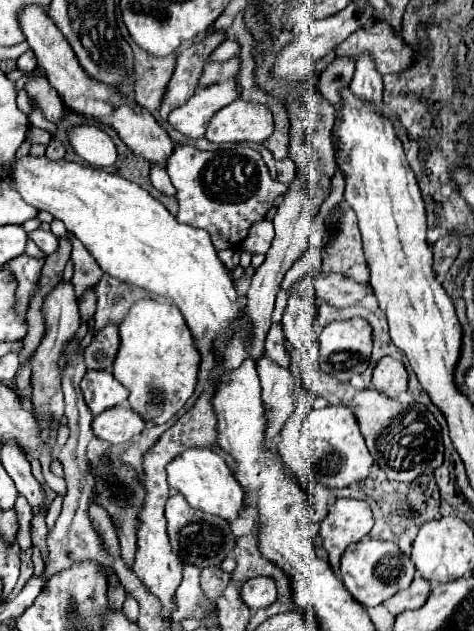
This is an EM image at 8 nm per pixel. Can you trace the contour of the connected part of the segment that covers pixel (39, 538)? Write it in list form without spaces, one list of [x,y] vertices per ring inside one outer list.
[[[40,513],[40,515],[33,517],[31,520],[32,544],[40,548],[42,558],[44,558],[47,553],[46,538],[48,535],[48,528],[45,523],[45,516],[46,513]]]

